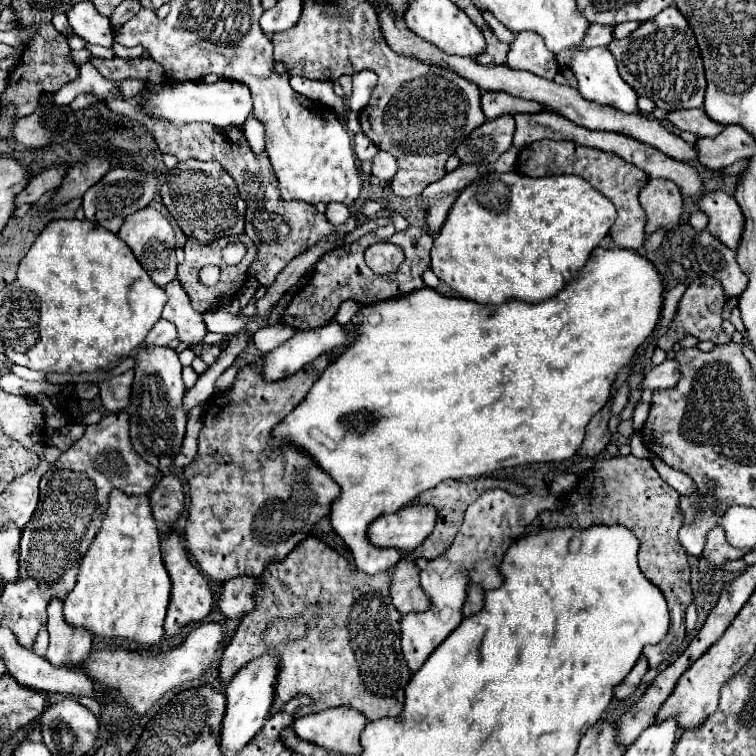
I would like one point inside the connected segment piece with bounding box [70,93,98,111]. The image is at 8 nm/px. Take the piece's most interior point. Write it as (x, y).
(81, 101)

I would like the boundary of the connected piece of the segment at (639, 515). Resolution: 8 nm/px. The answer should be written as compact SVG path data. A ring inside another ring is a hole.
M634 455L614 457L606 461L598 461L592 471L588 471L578 487L560 497L564 507L560 511L542 511L540 521L544 527L590 527L596 523L606 525L624 525L636 533L640 541L638 561L642 573L658 585L670 607L670 631L668 635L654 647L644 647L644 655L648 665L654 669L662 661L670 659L682 645L684 633L684 613L688 605L694 601L690 587L690 563L684 547L678 541L678 527L684 523L682 509L678 505L680 495L668 487L650 459L638 459Z

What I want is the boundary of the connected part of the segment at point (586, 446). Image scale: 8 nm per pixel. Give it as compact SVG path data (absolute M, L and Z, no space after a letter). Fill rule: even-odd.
M610 403L592 417L592 421L586 427L586 437L584 443L580 447L580 455L594 459L596 455L600 455L606 445L610 443L610 431L608 431L608 419L610 419Z

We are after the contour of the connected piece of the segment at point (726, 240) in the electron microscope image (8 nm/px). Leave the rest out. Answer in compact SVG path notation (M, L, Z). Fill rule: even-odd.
M714 191L714 193L704 193L698 199L698 205L710 217L708 231L720 243L736 251L744 231L744 213L740 211L736 199L722 191Z

